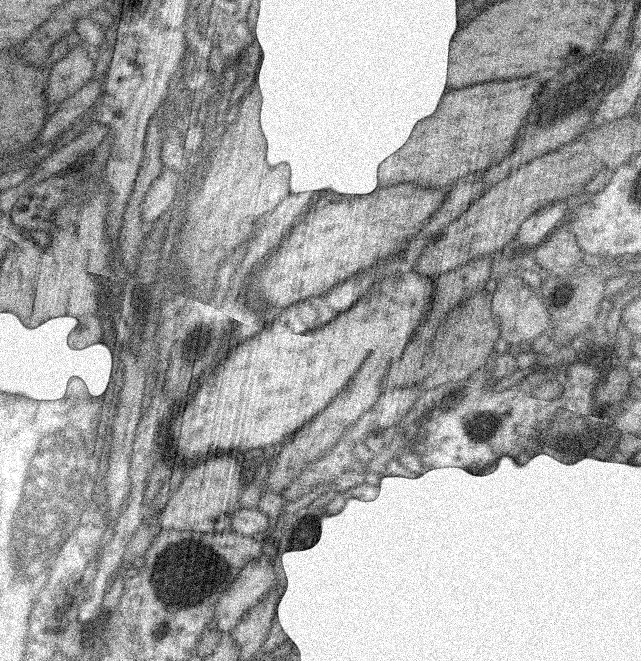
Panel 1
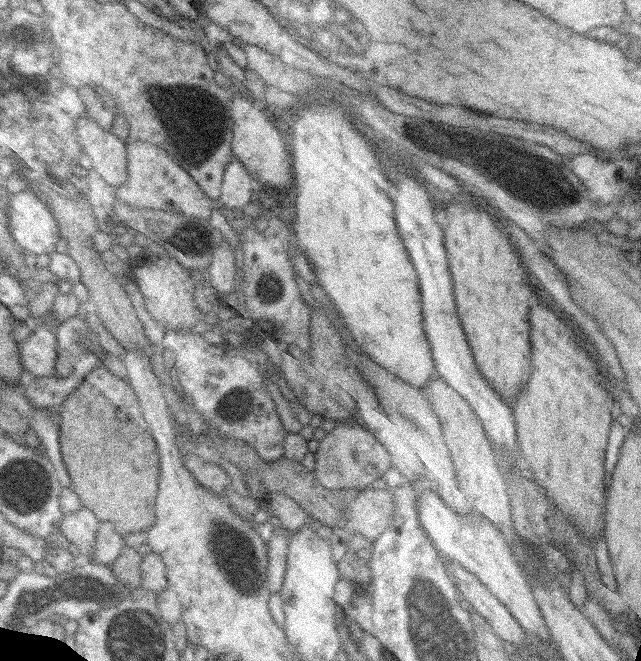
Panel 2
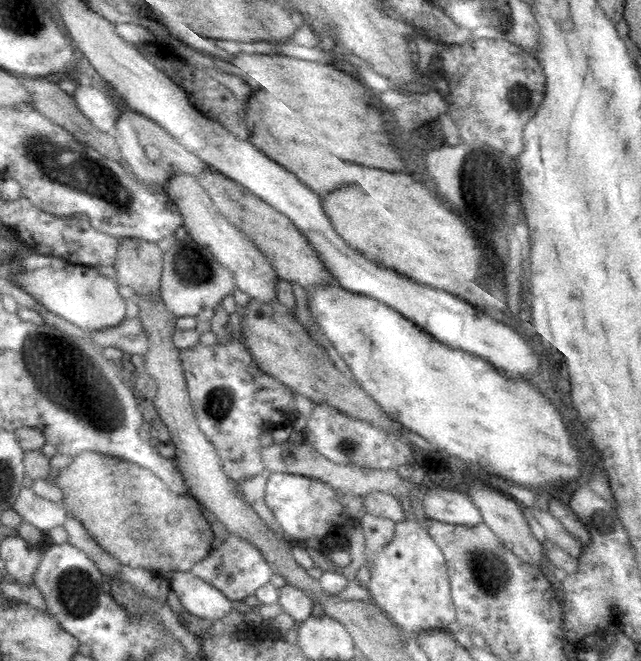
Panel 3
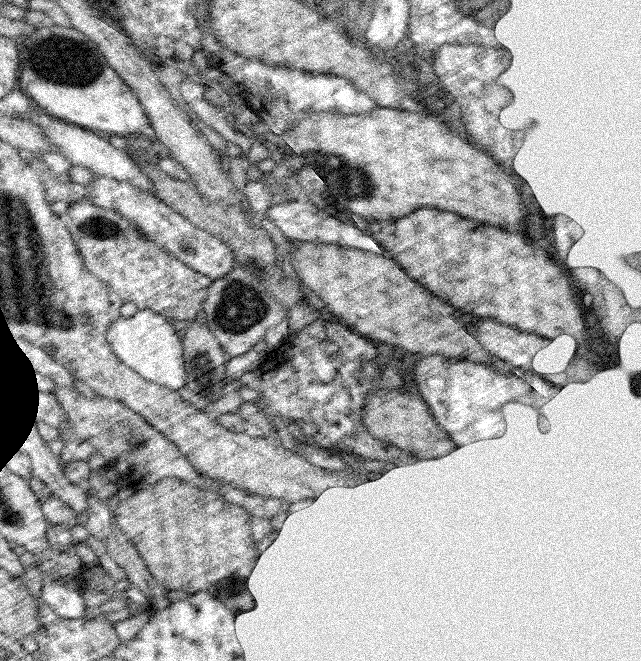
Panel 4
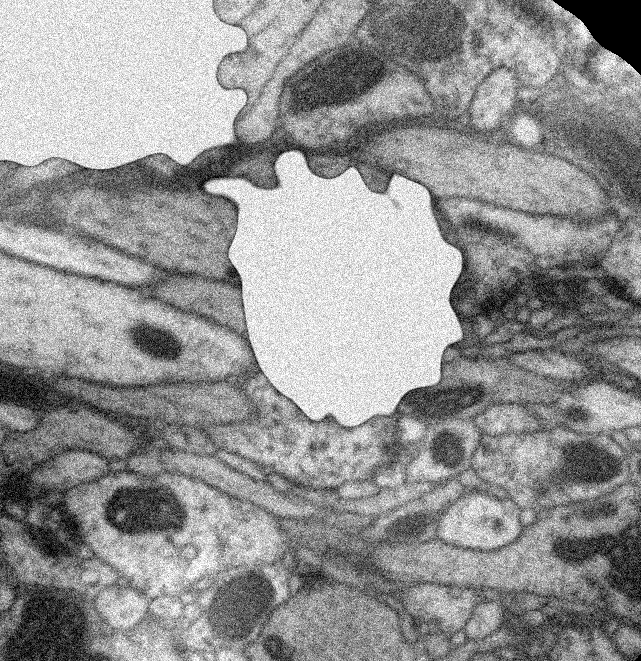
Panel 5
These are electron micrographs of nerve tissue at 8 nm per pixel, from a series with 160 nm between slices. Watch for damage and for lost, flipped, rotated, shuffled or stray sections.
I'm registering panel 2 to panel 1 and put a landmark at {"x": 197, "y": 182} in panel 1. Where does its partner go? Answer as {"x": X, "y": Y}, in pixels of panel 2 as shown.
{"x": 588, "y": 209}

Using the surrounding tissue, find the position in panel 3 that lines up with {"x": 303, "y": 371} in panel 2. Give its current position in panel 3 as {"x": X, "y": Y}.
{"x": 263, "y": 352}

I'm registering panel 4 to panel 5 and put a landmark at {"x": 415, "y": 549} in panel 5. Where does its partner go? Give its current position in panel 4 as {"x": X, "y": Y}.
{"x": 195, "y": 417}

